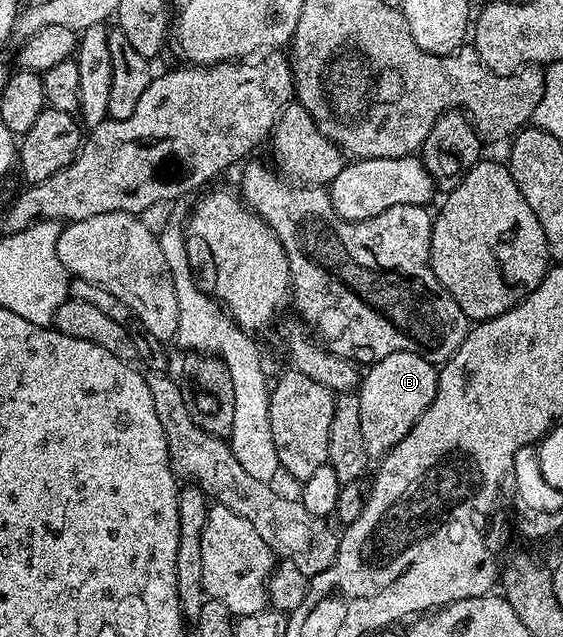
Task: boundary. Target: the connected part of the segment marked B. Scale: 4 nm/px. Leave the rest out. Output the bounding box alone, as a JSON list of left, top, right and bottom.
[356,352,439,460]

